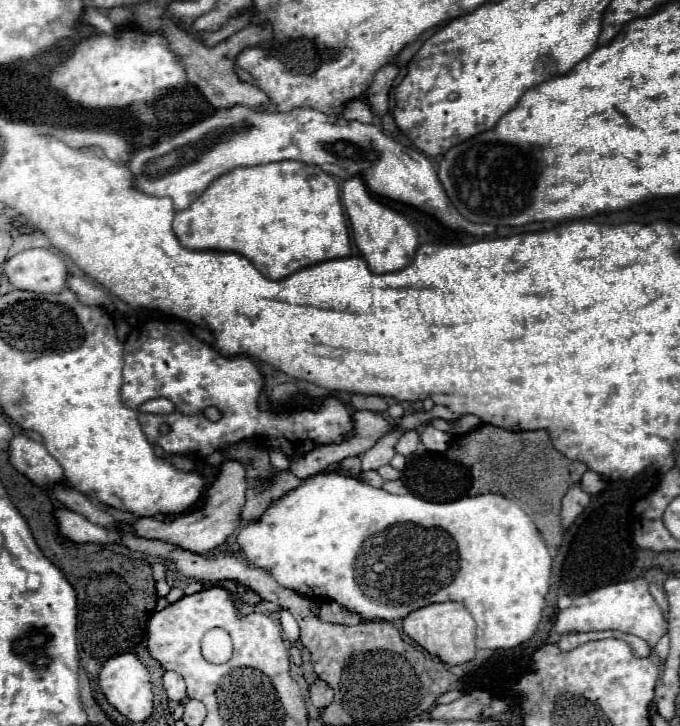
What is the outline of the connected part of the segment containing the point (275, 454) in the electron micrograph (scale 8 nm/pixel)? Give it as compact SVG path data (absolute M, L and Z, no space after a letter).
M269 448L270 463L275 471L287 471L289 469L289 459L281 453L278 448Z

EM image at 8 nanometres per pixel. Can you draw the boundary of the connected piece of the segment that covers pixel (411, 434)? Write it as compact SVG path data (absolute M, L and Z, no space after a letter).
M407 431L407 433L403 433L403 435L399 437L399 441L397 441L397 445L395 445L395 451L397 451L399 455L409 457L409 455L415 453L417 443L419 443L419 435L417 435L417 431Z

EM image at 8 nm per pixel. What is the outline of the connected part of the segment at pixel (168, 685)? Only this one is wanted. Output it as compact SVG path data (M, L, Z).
M165 671L165 675L163 675L163 687L165 687L169 699L173 699L173 701L183 701L187 697L187 693L185 693L185 681L175 671Z

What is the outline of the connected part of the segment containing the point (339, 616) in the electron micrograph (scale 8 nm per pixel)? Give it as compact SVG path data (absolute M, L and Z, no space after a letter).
M335 601L321 603L319 617L323 621L329 621L329 623L343 623L343 625L357 625L357 623L361 623L361 617L355 611L349 611L349 609L341 607Z

